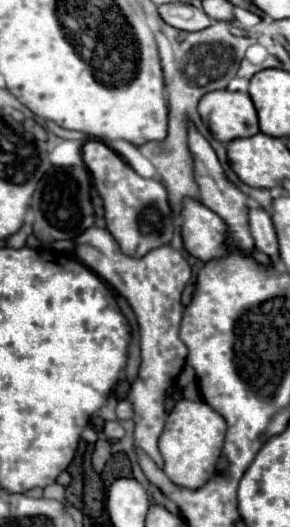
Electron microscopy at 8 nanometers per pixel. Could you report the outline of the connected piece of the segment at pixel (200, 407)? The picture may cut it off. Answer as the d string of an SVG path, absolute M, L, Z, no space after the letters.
M179 400L167 416L165 430L159 438L159 450L165 460L165 474L177 486L185 488L199 488L203 486L213 474L215 464L221 454L223 438L225 438L227 424L221 414L217 414L209 404L203 400Z

